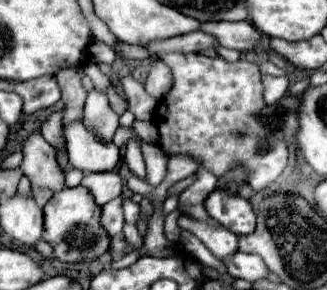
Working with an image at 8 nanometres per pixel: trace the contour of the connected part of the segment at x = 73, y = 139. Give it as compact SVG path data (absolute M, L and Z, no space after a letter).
M82 121L68 125L64 129L64 137L66 137L66 149L68 149L68 163L72 167L84 169L86 173L108 173L108 171L116 169L116 165L120 161L118 147L114 143L98 143L98 139L94 139L94 135L90 135L90 131L86 131L86 127L82 127Z

